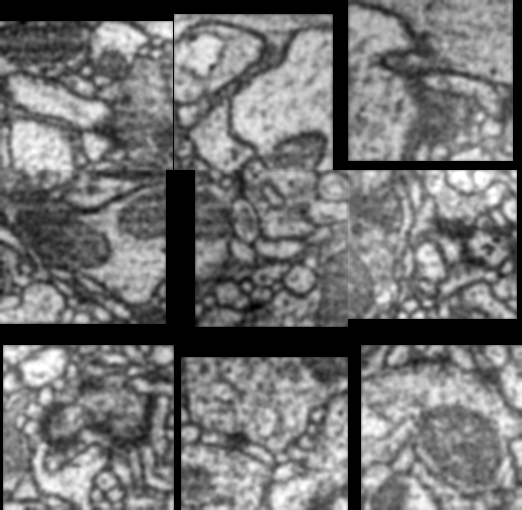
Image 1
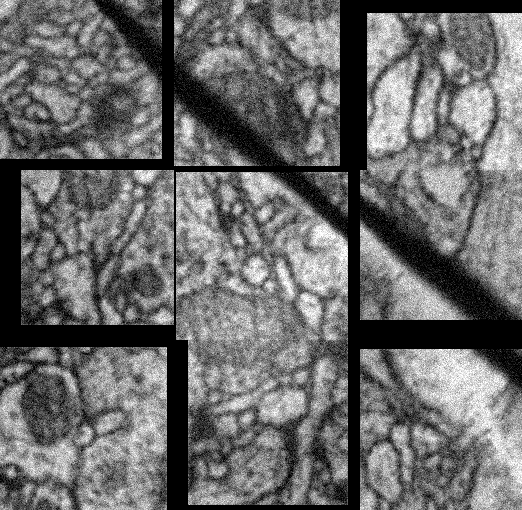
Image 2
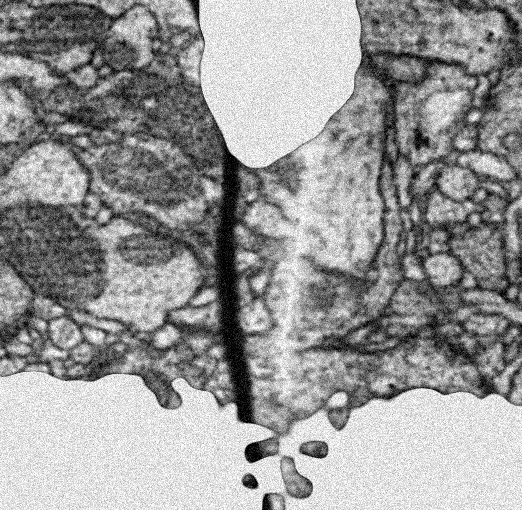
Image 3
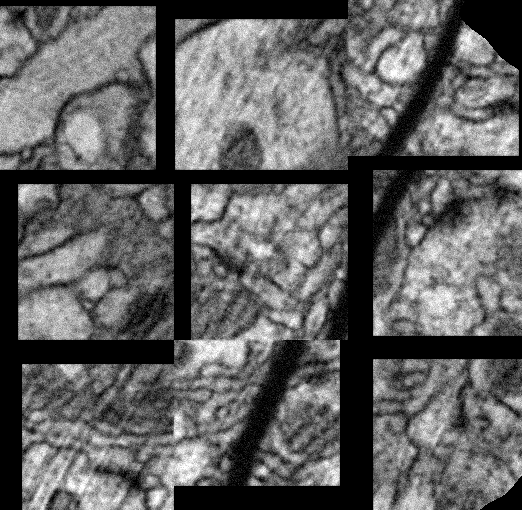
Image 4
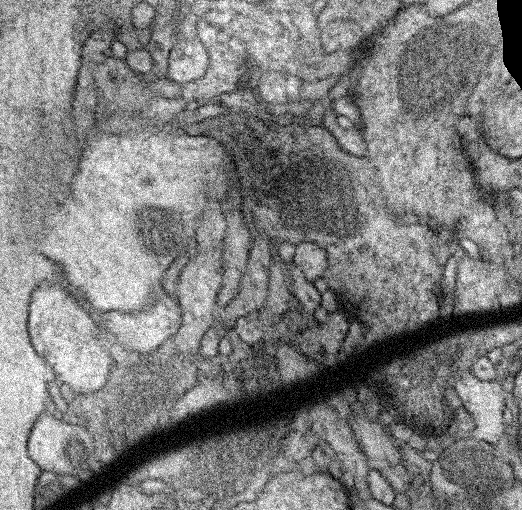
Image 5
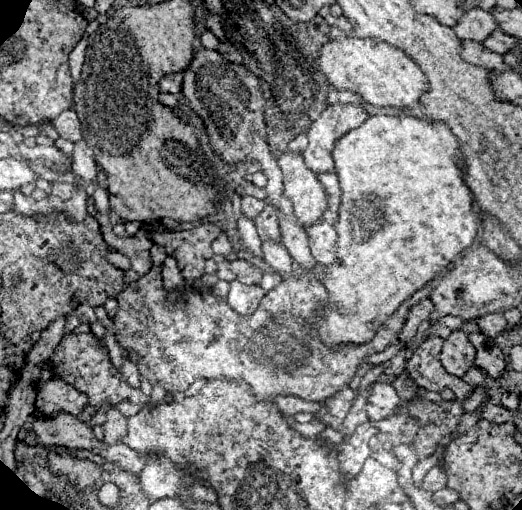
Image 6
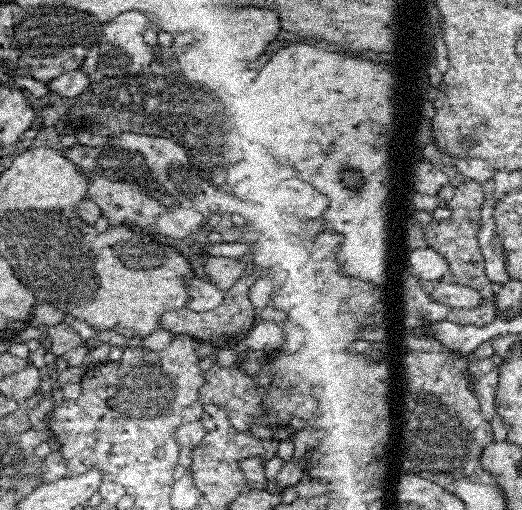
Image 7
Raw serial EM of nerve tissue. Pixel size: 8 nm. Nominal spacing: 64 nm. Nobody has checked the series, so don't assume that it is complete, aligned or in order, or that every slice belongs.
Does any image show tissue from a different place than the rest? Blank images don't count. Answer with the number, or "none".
none

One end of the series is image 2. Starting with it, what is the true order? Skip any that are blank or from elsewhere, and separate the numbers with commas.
2, 4, 1, 5, 6, 3, 7

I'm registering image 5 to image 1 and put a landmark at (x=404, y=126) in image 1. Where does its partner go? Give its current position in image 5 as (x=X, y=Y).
(x=136, y=125)

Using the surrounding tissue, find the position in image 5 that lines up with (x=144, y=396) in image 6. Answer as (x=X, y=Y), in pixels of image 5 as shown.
(x=451, y=247)

